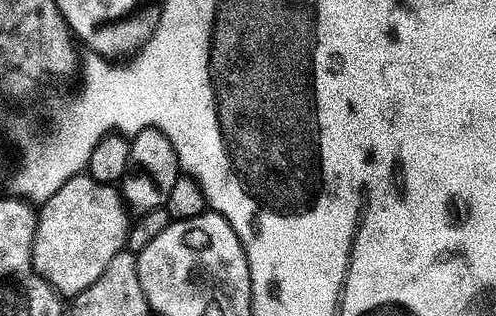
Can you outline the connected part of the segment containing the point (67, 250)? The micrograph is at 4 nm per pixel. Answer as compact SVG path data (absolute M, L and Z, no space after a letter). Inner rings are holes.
M90 175L69 179L53 199L42 202L38 214L39 226L33 239L35 270L64 299L89 291L118 253L128 248L132 218L122 192L115 185L102 185Z

